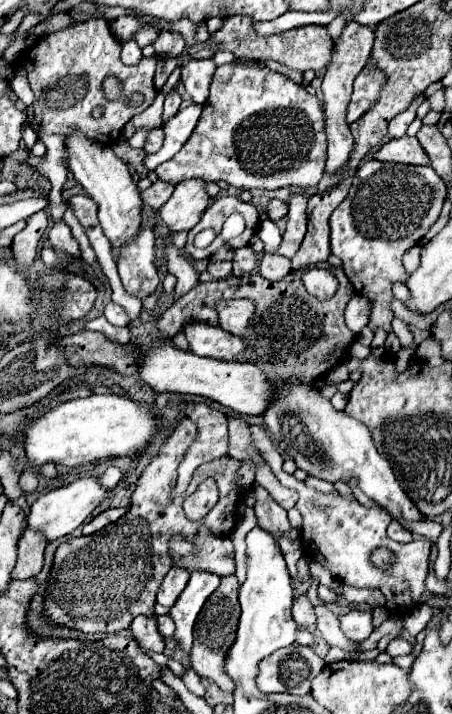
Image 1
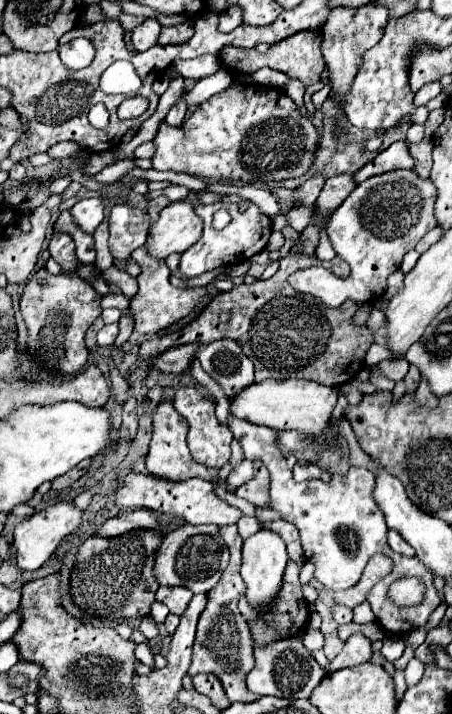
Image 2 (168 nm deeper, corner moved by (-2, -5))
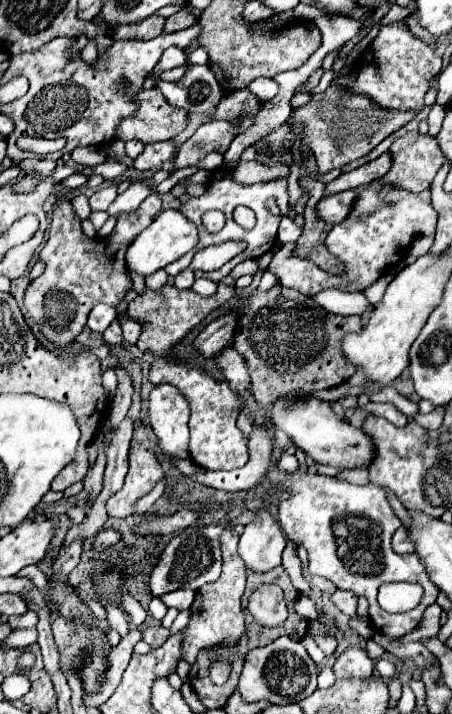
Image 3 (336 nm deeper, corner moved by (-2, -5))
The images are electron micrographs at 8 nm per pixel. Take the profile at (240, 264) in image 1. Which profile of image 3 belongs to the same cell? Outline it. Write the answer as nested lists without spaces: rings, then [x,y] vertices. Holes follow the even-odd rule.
[[[198,278],[198,280],[194,282],[192,290],[198,292],[198,294],[202,294],[202,296],[210,296],[210,294],[216,294],[218,284],[212,282],[212,280],[208,280],[208,278]]]

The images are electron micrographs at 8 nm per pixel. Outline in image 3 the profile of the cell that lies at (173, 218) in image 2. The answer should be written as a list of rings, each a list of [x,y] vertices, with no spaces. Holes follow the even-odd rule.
[[[162,210],[156,216],[156,220],[142,234],[138,234],[134,238],[134,242],[128,246],[126,264],[134,272],[138,272],[142,276],[150,276],[156,270],[168,266],[170,262],[174,262],[180,256],[184,256],[186,252],[190,252],[196,244],[198,244],[198,228],[194,226],[194,222],[186,220],[186,216],[180,214],[180,210]]]

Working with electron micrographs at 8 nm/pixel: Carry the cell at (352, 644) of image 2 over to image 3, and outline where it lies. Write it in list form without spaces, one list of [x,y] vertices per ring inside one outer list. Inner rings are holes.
[[[350,646],[336,658],[332,668],[336,678],[370,678],[374,672],[374,660],[364,648]]]

